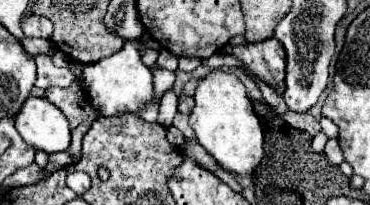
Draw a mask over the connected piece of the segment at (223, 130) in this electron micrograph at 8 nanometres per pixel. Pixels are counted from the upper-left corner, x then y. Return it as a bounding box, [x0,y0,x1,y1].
[190,71,262,175]

